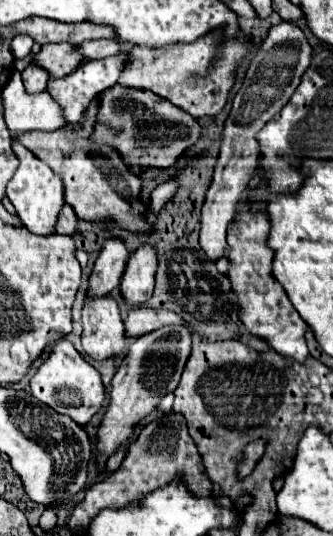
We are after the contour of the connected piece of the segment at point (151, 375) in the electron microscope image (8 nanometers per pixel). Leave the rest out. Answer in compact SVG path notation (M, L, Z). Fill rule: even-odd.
M178 328L184 332L162 332L154 330L142 338L136 338L128 354L124 356L118 372L112 378L112 390L110 390L110 406L102 420L102 426L98 430L98 472L104 474L104 464L110 454L116 452L116 448L130 438L132 428L152 410L158 406L162 394L174 390L180 382L182 368L190 356L190 332L186 328Z

